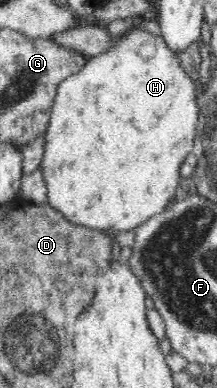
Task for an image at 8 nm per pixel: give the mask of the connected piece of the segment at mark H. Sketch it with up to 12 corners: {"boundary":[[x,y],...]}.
{"boundary":[[161,34],[62,80],[48,202],[130,230],[163,212],[199,124]]}

